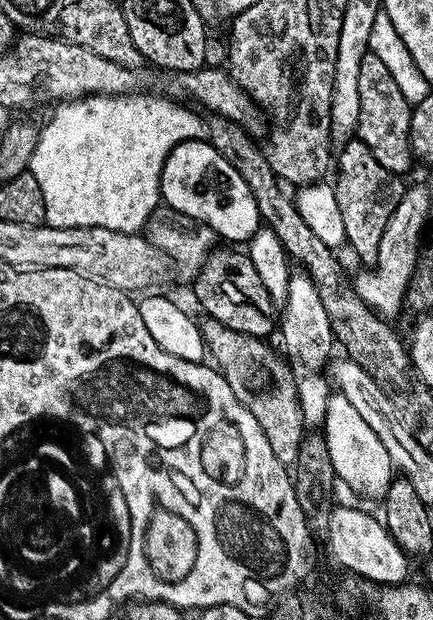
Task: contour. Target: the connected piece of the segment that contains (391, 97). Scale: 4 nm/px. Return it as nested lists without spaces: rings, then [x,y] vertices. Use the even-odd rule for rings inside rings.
[[[368,51],[362,58],[359,75],[359,111],[355,135],[386,166],[386,170],[404,174],[414,164],[412,147],[410,146],[410,118],[413,105],[398,90],[398,82],[386,70],[386,65],[373,52]]]

